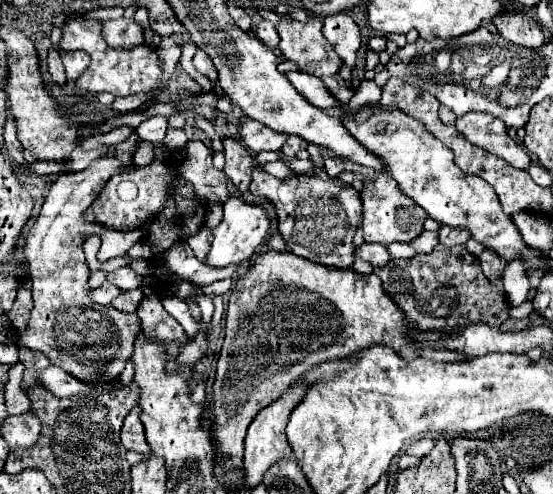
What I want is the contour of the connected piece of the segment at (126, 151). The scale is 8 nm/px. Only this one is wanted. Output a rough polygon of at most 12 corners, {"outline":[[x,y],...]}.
{"outline":[[139,137],[59,175],[23,249],[17,345],[89,383],[121,375],[137,313],[89,301],[85,211]]}

